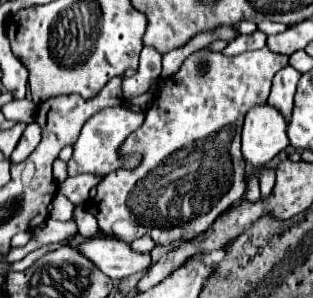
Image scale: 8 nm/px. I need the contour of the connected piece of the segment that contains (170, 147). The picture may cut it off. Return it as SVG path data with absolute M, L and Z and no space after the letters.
M262 47L258 51L246 51L242 55L236 55L236 57L224 57L220 53L210 53L206 49L202 51L196 51L192 53L180 67L178 73L162 79L162 91L156 95L156 99L152 101L152 107L148 109L146 113L146 121L144 125L134 131L126 143L122 143L122 155L132 155L134 151L138 151L138 155L142 155L140 159L140 165L134 167L134 169L126 169L126 167L120 167L118 171L112 171L108 173L100 185L98 185L98 197L100 201L96 203L96 219L98 219L98 227L104 235L108 237L116 237L120 241L128 241L132 243L136 237L142 237L142 235L150 235L158 245L168 245L168 243L174 243L174 241L188 241L188 239L194 239L196 235L204 233L208 227L212 227L214 219L218 219L234 201L238 201L244 193L244 159L242 159L242 153L240 153L240 131L242 131L242 119L246 117L246 111L250 111L250 107L256 107L258 103L266 103L268 95L270 95L270 85L272 85L272 77L288 65L288 57L286 55L280 55L280 53L272 53L268 47Z

